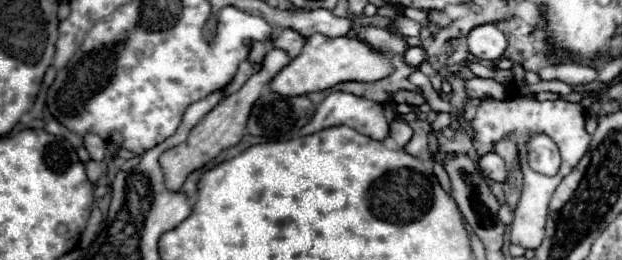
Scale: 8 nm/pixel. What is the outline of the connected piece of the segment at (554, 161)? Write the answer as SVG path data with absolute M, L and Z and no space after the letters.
M535 132L535 136L527 140L527 152L529 164L531 168L535 168L535 172L555 176L561 165L561 157L557 145L549 136Z

